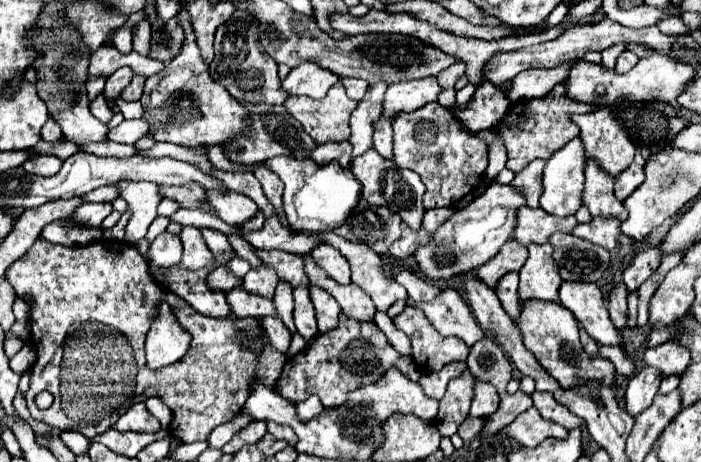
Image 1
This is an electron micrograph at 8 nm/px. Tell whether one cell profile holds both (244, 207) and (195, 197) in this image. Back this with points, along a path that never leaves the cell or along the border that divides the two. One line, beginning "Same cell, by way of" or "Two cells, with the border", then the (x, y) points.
Two cells, with the border (209, 194), (207, 196), (207, 201), (211, 205), (211, 208), (214, 208), (217, 211), (217, 216)

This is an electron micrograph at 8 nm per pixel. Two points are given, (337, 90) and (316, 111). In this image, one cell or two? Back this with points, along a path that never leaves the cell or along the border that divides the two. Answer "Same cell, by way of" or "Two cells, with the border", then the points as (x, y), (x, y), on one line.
Same cell, by way of (332, 107)

